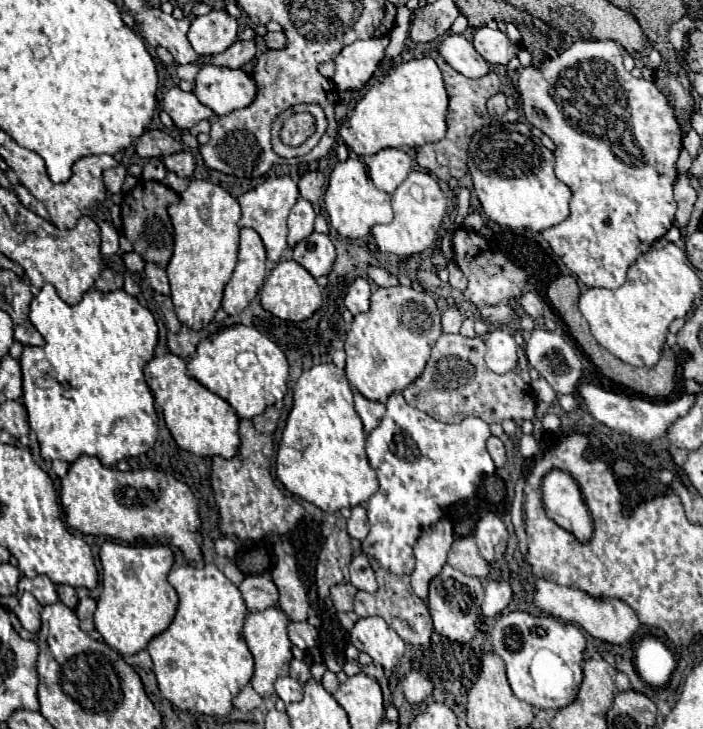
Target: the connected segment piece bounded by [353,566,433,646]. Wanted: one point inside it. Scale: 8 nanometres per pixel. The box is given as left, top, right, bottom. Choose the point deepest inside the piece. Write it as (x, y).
(395, 601)

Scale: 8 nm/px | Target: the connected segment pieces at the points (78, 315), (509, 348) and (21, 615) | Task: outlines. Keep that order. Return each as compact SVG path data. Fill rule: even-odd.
M45 284L31 302L29 320L45 338L45 346L23 348L23 404L27 408L29 426L37 434L43 460L65 460L71 464L79 456L95 456L103 466L111 466L123 458L147 452L157 440L153 396L143 378L143 368L153 358L159 340L159 328L153 314L125 290L99 292L91 288L79 304L71 306L57 296L53 284ZM37 360L49 360L53 368L43 374L43 384L37 384L31 376L31 368Z
M493 330L485 336L485 362L493 372L509 372L517 366L517 344L505 330Z
M23 592L21 598L19 598L19 604L13 608L13 612L17 614L21 626L27 630L27 632L39 632L39 614L41 614L43 606L35 600L35 596L31 592Z

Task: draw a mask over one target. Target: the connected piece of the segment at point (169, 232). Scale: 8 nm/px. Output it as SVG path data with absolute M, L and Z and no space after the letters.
M139 180L133 192L123 196L121 218L123 218L125 236L133 244L133 250L141 254L145 262L155 262L161 268L169 264L169 258L173 254L173 224L167 214L167 208L177 204L179 200L181 198L177 192L155 180Z

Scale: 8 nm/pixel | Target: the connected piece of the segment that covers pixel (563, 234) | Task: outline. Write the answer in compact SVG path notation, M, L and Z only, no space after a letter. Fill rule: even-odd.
M579 40L539 68L519 68L517 90L527 122L553 140L555 176L571 190L569 218L545 228L541 236L587 288L623 286L629 266L673 226L675 164L681 150L681 130L673 106L653 80L633 78L623 68L621 50L613 40ZM537 110L547 118L539 118Z

